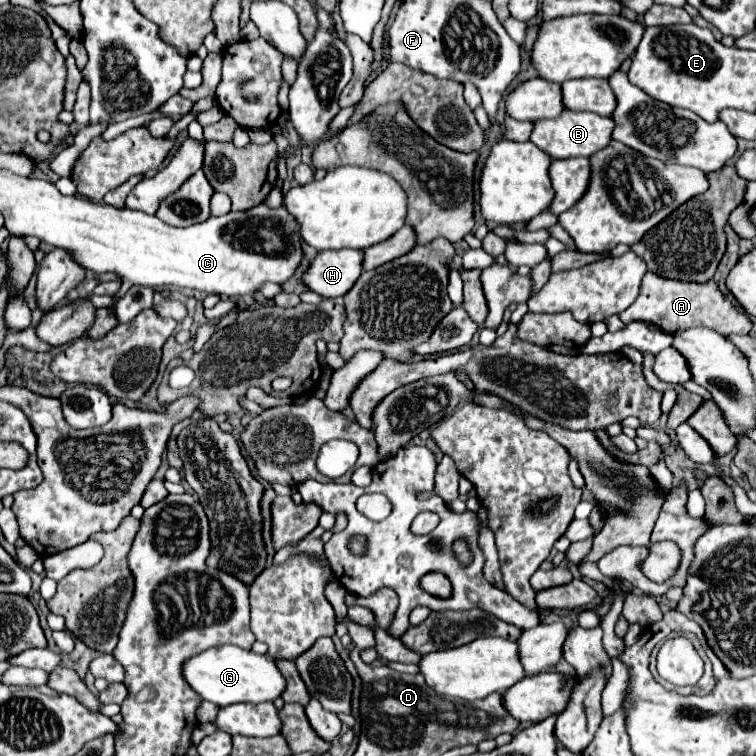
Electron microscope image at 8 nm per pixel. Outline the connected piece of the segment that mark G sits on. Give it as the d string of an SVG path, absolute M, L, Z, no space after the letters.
M232 644L208 648L202 654L186 660L184 678L188 684L208 702L224 708L230 704L262 704L274 702L286 690L286 680L282 678L276 662L266 654L254 654Z

